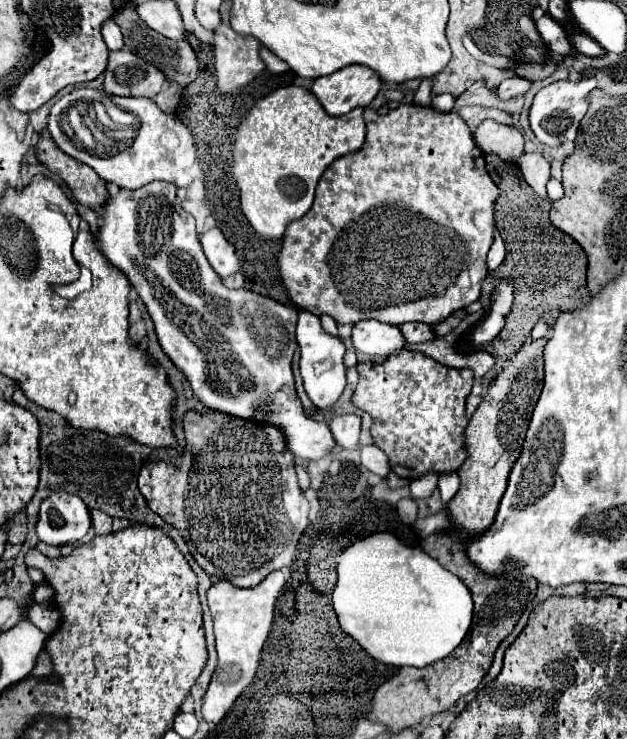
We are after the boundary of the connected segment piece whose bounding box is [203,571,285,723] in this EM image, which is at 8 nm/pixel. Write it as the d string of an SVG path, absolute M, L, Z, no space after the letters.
M273 571L265 581L261 581L257 587L251 589L239 589L235 585L229 585L227 581L219 581L207 591L207 601L215 625L219 665L203 697L205 721L219 723L225 717L225 713L231 709L235 699L243 693L243 689L253 681L257 673L261 649L273 625L273 609L275 609L277 595L285 587L283 579L285 577L281 571Z

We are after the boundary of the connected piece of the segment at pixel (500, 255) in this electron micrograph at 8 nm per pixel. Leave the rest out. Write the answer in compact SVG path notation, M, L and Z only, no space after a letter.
M495 233L495 241L493 241L491 251L487 255L487 269L489 269L489 273L493 273L503 263L503 259L505 259L505 247L503 247L503 241L501 241L499 233Z

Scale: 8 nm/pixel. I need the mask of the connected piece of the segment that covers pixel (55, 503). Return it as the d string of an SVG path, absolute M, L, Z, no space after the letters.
M53 491L39 509L37 535L49 545L77 543L91 527L91 515L81 497Z

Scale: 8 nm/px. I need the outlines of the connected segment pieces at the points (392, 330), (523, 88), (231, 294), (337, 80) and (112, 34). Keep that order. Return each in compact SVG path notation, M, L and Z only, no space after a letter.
M359 321L353 325L353 345L357 351L367 353L367 355L381 355L389 357L393 353L399 353L405 349L407 341L397 325L381 323L381 321Z
M509 77L505 79L499 87L497 87L497 97L507 101L507 99L513 99L513 97L523 97L527 91L531 89L531 81L529 79L523 79L523 77Z
M153 181L137 191L121 189L117 197L105 203L103 227L99 229L99 245L103 255L127 275L129 283L145 303L163 353L187 377L195 397L213 411L223 411L241 419L271 423L285 431L287 447L297 459L321 459L331 455L337 445L327 423L315 423L303 413L301 401L295 393L291 361L297 349L295 327L297 311L281 305L269 297L247 289L229 289L215 275L199 245L195 219L183 211L175 201L177 187L173 183Z
M359 64L343 67L333 75L325 75L325 79L315 79L311 87L329 115L341 115L369 105L379 89L381 79L377 79L377 73Z
M107 19L103 23L101 33L103 33L103 39L111 51L123 49L123 35L121 35L121 29L117 27L117 23L113 23L113 19Z

